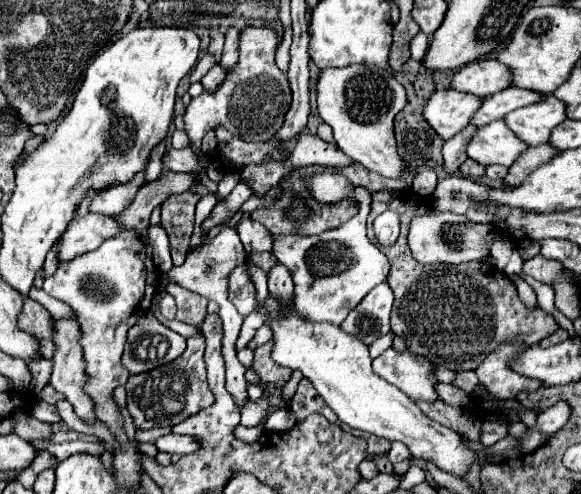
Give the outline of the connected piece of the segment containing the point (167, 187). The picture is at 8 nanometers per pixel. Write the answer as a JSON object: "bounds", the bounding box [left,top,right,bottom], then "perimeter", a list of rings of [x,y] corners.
{"bounds":[116,172,192,232],"perimeter":[[[168,172],[164,178],[154,180],[138,190],[132,204],[116,216],[116,222],[124,226],[124,230],[142,232],[150,226],[150,214],[156,206],[160,206],[168,196],[182,194],[192,186],[192,174],[176,174]]]}

